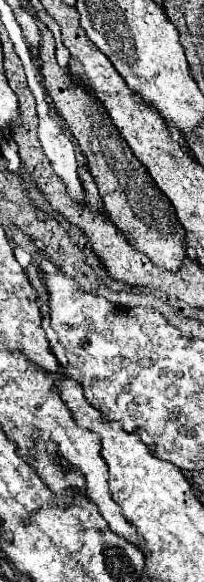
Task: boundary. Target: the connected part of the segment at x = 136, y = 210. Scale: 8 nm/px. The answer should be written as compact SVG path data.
M40 24L40 30L44 32L40 42L40 60L46 92L52 98L58 114L68 122L72 136L78 140L82 152L86 154L90 174L98 184L108 218L126 236L130 246L144 252L156 266L178 272L186 258L186 244L184 226L178 222L174 206L156 186L142 162L132 154L128 144L122 140L102 104L70 78L68 68L58 66L54 58L54 38L52 34L48 34L44 24Z

